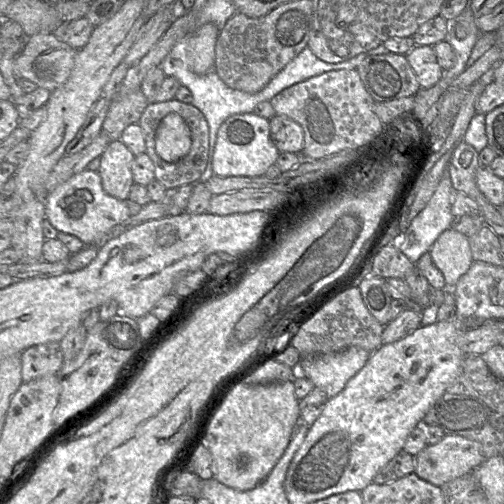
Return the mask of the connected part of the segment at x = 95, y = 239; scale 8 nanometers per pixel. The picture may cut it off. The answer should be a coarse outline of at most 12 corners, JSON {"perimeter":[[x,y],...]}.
{"perimeter":[[87,169],[48,193],[58,232],[98,245],[130,216]]}

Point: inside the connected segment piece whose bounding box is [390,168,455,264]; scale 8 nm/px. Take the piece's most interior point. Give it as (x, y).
(436, 217)

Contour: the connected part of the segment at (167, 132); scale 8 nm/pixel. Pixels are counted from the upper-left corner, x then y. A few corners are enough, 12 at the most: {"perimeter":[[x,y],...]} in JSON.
{"perimeter":[[177,113],[155,134],[158,156],[175,163],[191,148],[191,133]]}

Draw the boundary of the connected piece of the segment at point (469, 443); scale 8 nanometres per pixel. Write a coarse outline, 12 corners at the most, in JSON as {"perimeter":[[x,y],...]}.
{"perimeter":[[445,435],[415,459],[417,476],[435,486],[486,460],[482,445]]}

